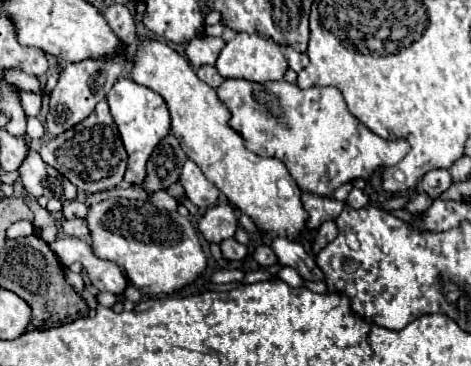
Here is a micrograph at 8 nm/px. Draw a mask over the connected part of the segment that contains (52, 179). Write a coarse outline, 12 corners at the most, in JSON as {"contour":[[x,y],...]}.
{"contour":[[29,150],[17,168],[29,196],[73,200],[77,188]]}

